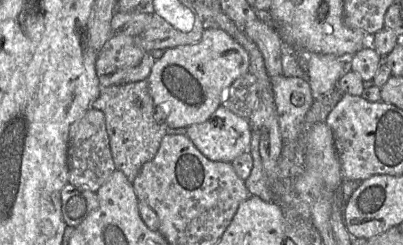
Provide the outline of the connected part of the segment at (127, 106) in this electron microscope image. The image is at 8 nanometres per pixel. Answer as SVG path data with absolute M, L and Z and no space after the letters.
M147 79L102 88L92 107L104 113L116 169L133 183L143 165L156 155L162 138L167 134L167 128L171 128L166 122L158 122L154 117L155 104Z

